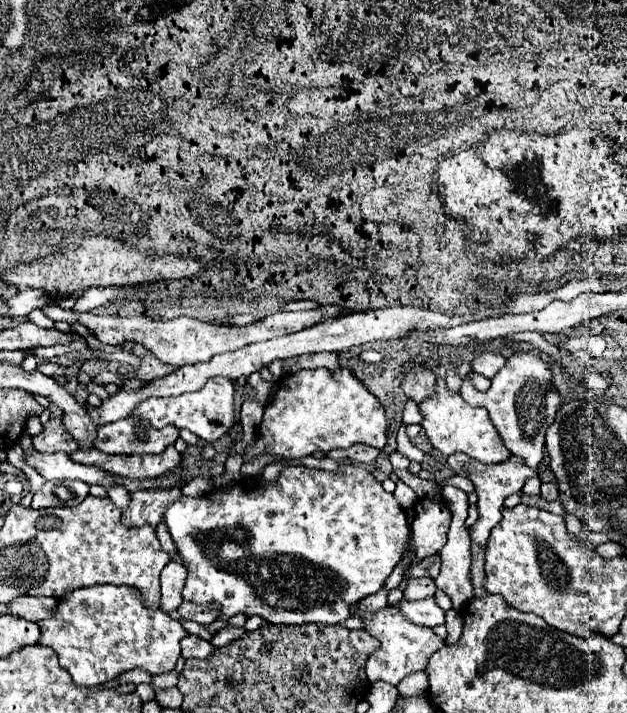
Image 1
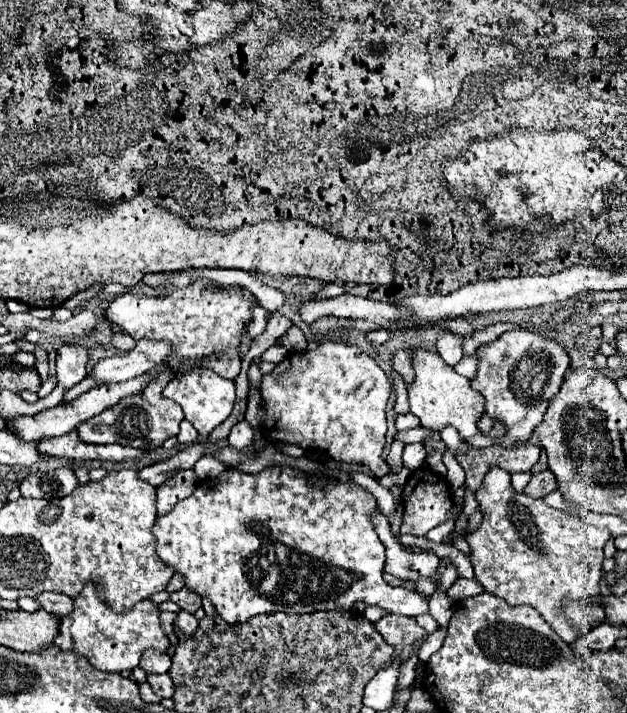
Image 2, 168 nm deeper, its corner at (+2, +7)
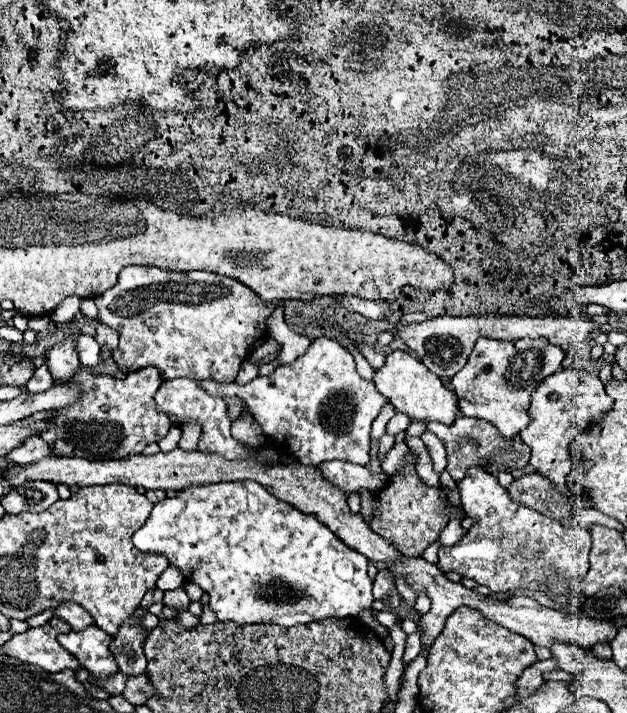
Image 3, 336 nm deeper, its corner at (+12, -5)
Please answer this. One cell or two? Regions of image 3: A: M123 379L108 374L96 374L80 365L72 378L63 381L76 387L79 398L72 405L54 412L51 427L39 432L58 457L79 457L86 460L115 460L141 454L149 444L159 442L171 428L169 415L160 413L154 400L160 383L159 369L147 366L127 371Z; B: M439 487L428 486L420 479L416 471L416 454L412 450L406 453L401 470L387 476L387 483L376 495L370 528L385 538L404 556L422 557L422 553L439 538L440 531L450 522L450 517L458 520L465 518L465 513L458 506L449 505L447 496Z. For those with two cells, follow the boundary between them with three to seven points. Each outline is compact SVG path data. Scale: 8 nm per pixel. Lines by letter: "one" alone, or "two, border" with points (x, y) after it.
A: one
B: one

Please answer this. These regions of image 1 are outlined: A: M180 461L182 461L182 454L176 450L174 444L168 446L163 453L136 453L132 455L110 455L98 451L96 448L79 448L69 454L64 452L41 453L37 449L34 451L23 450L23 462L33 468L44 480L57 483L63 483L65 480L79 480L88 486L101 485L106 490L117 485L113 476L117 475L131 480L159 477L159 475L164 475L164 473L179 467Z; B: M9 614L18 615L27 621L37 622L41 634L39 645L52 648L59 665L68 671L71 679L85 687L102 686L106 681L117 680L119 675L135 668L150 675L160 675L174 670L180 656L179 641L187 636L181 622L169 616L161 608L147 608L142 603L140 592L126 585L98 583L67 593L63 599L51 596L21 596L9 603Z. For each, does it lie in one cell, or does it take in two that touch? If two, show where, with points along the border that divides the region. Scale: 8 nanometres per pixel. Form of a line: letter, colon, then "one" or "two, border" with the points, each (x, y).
A: two, border (68, 454), (73, 461), (97, 466), (112, 476)
B: two, border (59, 600), (54, 613), (50, 617), (37, 622)

